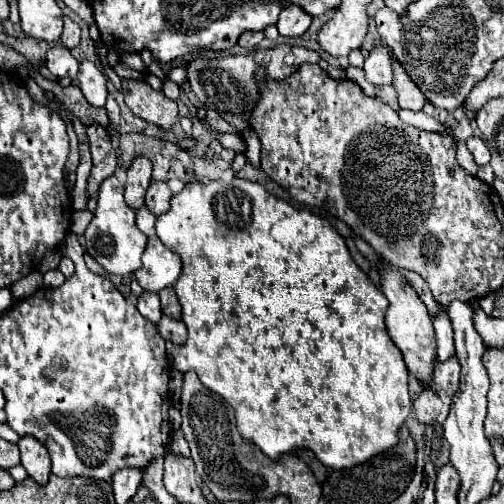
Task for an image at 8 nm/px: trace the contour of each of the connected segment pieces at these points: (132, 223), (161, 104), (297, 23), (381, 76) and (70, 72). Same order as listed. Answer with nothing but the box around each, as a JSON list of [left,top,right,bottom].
[[84,177,148,275],[122,79,178,129],[276,5,312,37],[364,45,394,85],[46,45,78,79]]

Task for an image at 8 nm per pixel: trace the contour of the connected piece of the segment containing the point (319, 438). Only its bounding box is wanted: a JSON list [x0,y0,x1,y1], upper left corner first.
[156,177,412,469]

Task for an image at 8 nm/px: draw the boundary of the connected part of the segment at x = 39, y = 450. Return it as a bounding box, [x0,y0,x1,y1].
[18,435,50,483]

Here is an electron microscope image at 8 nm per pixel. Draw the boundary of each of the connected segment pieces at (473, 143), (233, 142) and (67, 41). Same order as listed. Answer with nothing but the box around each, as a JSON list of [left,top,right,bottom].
[[466,137,490,165],[216,133,246,149],[60,17,80,49]]

